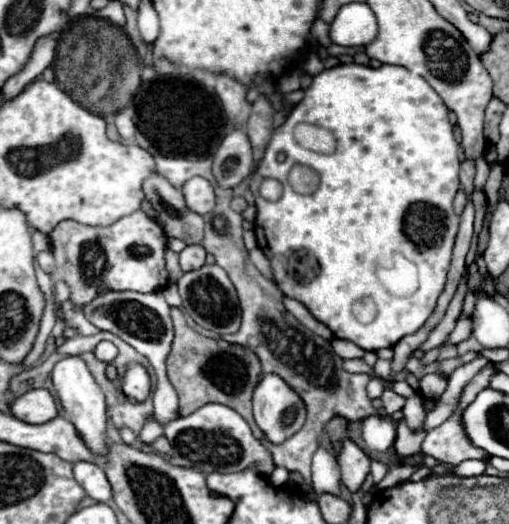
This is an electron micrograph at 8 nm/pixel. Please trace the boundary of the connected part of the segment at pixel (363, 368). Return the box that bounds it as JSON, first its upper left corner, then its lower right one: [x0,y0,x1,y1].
[342,359,376,376]

